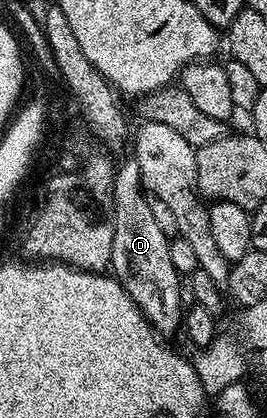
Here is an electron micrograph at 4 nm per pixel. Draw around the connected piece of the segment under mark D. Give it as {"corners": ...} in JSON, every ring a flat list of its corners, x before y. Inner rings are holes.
{"corners":[[132,164,125,165,122,169,120,166,113,178,113,226,115,239,111,239,109,260,112,276,125,288,127,295,131,295,139,311,158,334,166,335,165,333,173,333,176,329,178,332,183,325,183,277,171,264,171,238,159,228,150,198,142,186,140,176,135,175]]}

